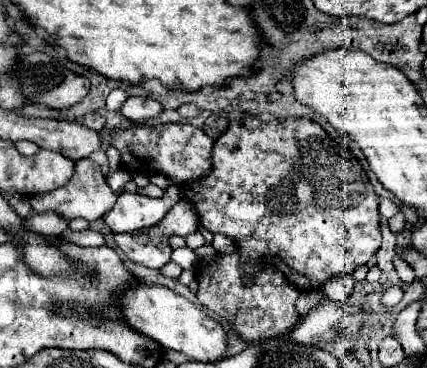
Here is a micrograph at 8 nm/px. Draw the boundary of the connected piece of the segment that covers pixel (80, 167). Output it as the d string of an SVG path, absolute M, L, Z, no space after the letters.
M79 159L75 163L75 173L73 177L69 179L67 185L55 189L55 191L49 191L49 193L37 193L37 195L31 195L29 197L29 203L33 207L35 213L47 213L47 211L55 211L57 215L61 215L63 219L71 221L71 219L87 219L87 221L95 221L99 219L103 213L107 213L113 203L117 199L117 193L113 193L99 169L97 163L93 163L91 159Z

